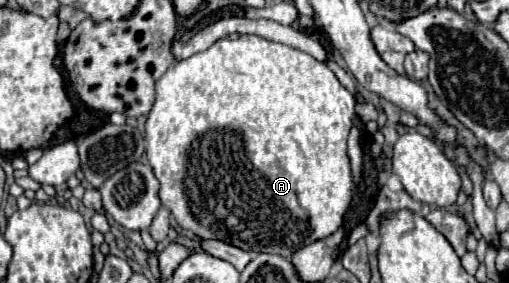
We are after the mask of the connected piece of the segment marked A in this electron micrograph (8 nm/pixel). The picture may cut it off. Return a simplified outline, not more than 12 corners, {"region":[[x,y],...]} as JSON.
{"region":[[218,39],[156,83],[178,225],[292,257],[352,201],[354,95]]}

